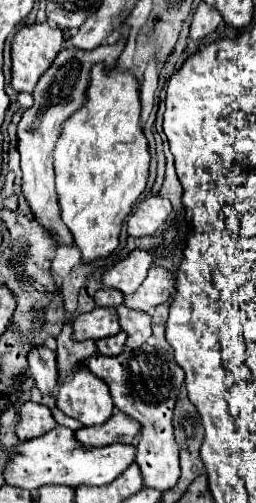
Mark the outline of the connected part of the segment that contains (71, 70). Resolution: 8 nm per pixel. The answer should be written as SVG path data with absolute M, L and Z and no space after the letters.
M124 25L118 29L118 39L114 43L106 43L96 47L94 51L80 51L80 49L64 49L56 55L56 61L52 63L50 69L44 71L40 77L32 97L34 105L28 107L22 113L22 119L18 123L18 153L22 159L22 193L32 209L34 219L42 225L42 229L48 235L58 235L60 241L68 247L72 247L72 233L68 233L68 227L60 219L60 207L58 207L58 197L56 197L56 187L54 187L54 167L52 167L52 151L60 135L60 125L84 105L86 101L86 87L88 87L88 71L94 63L104 61L106 65L112 65L128 39L130 27Z

